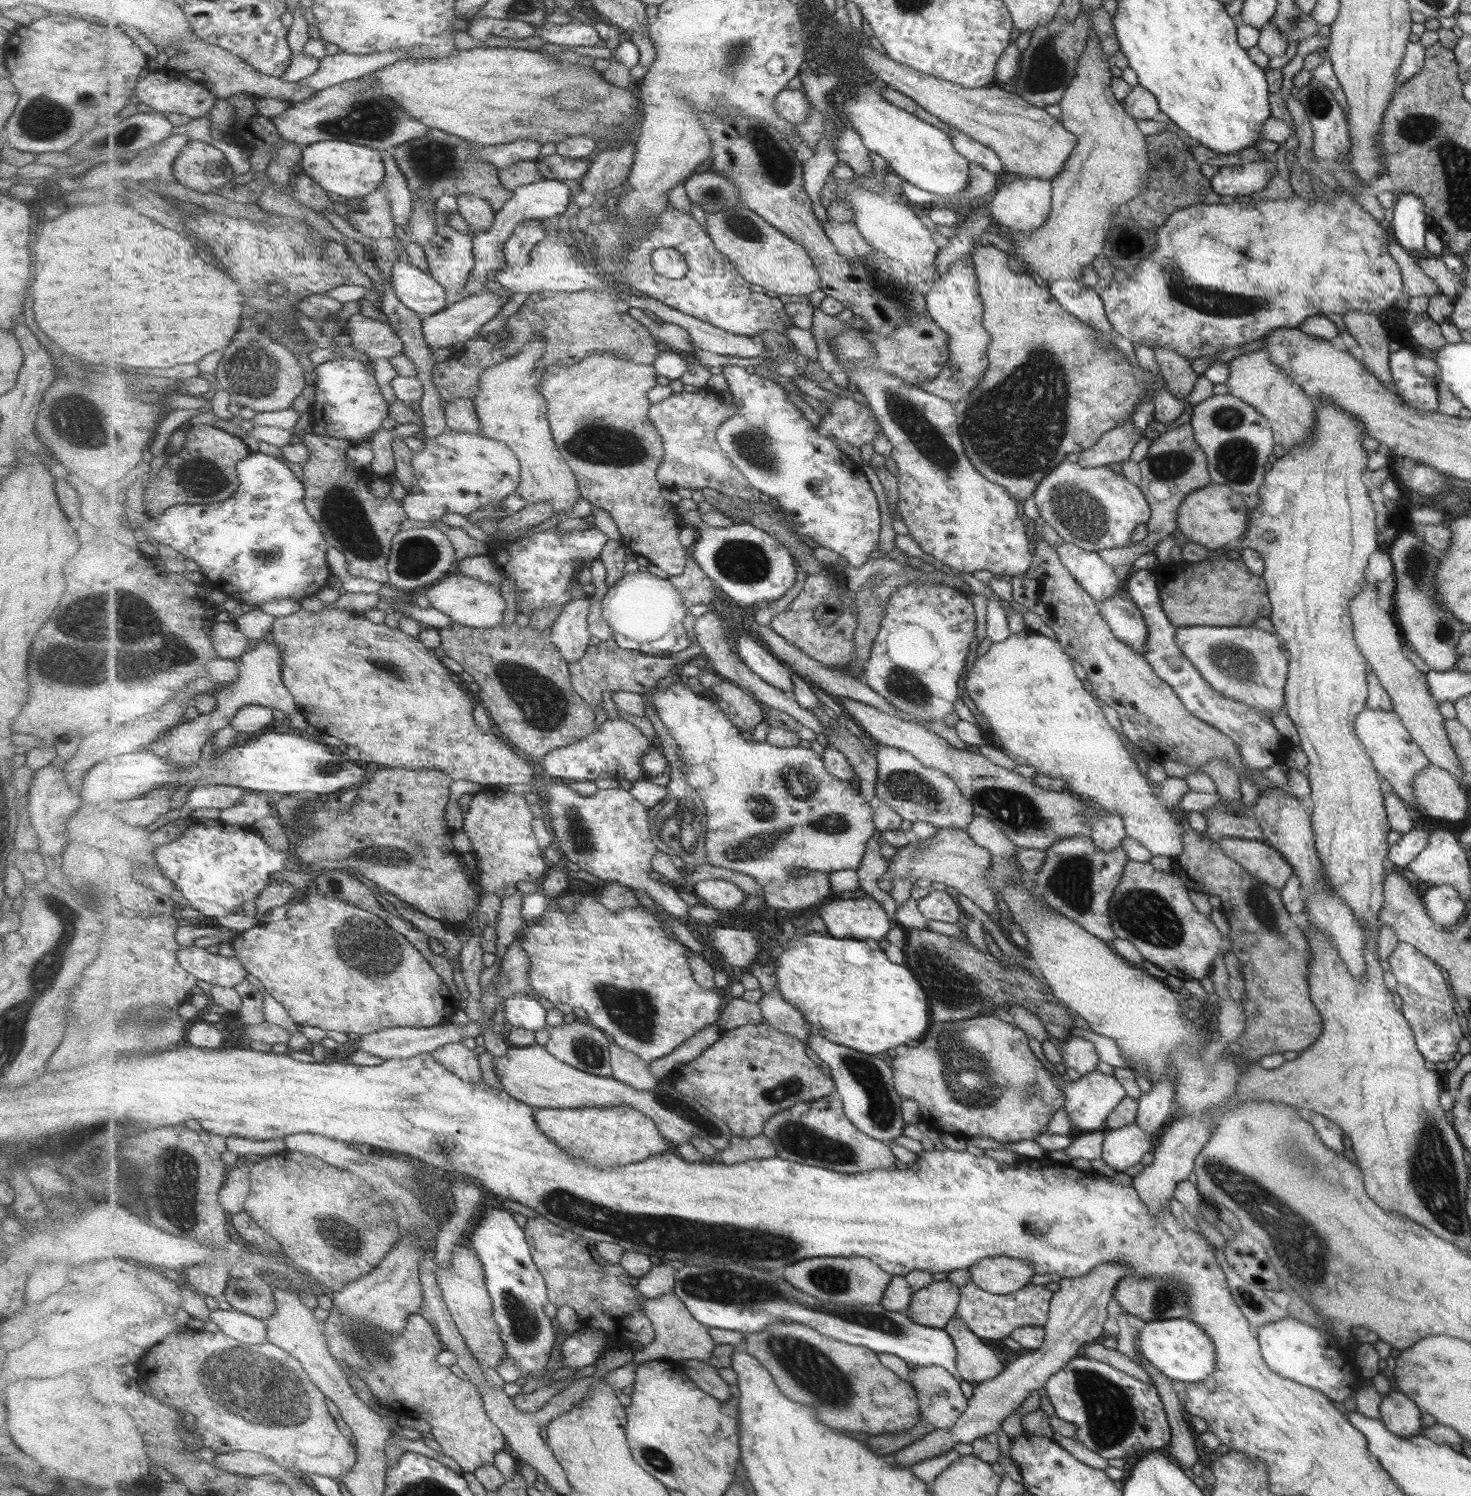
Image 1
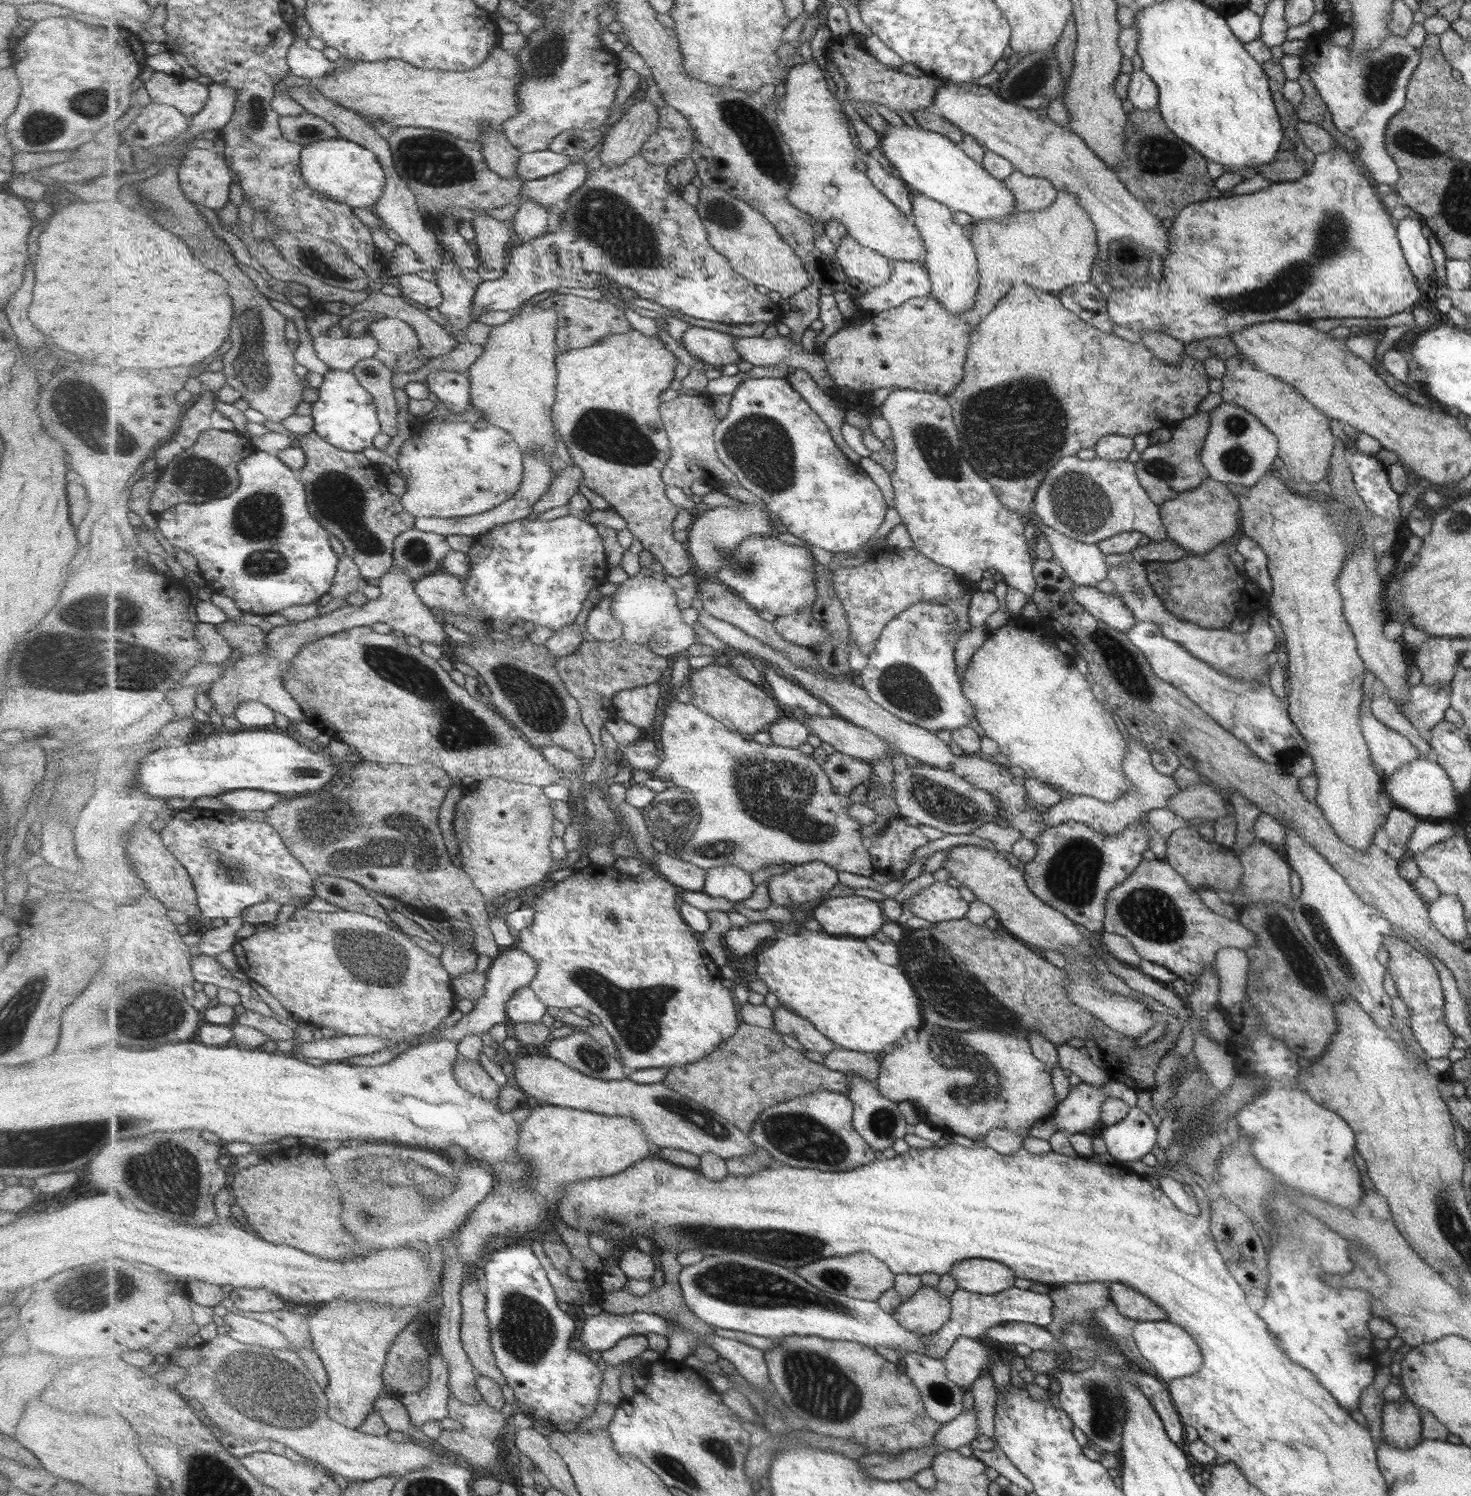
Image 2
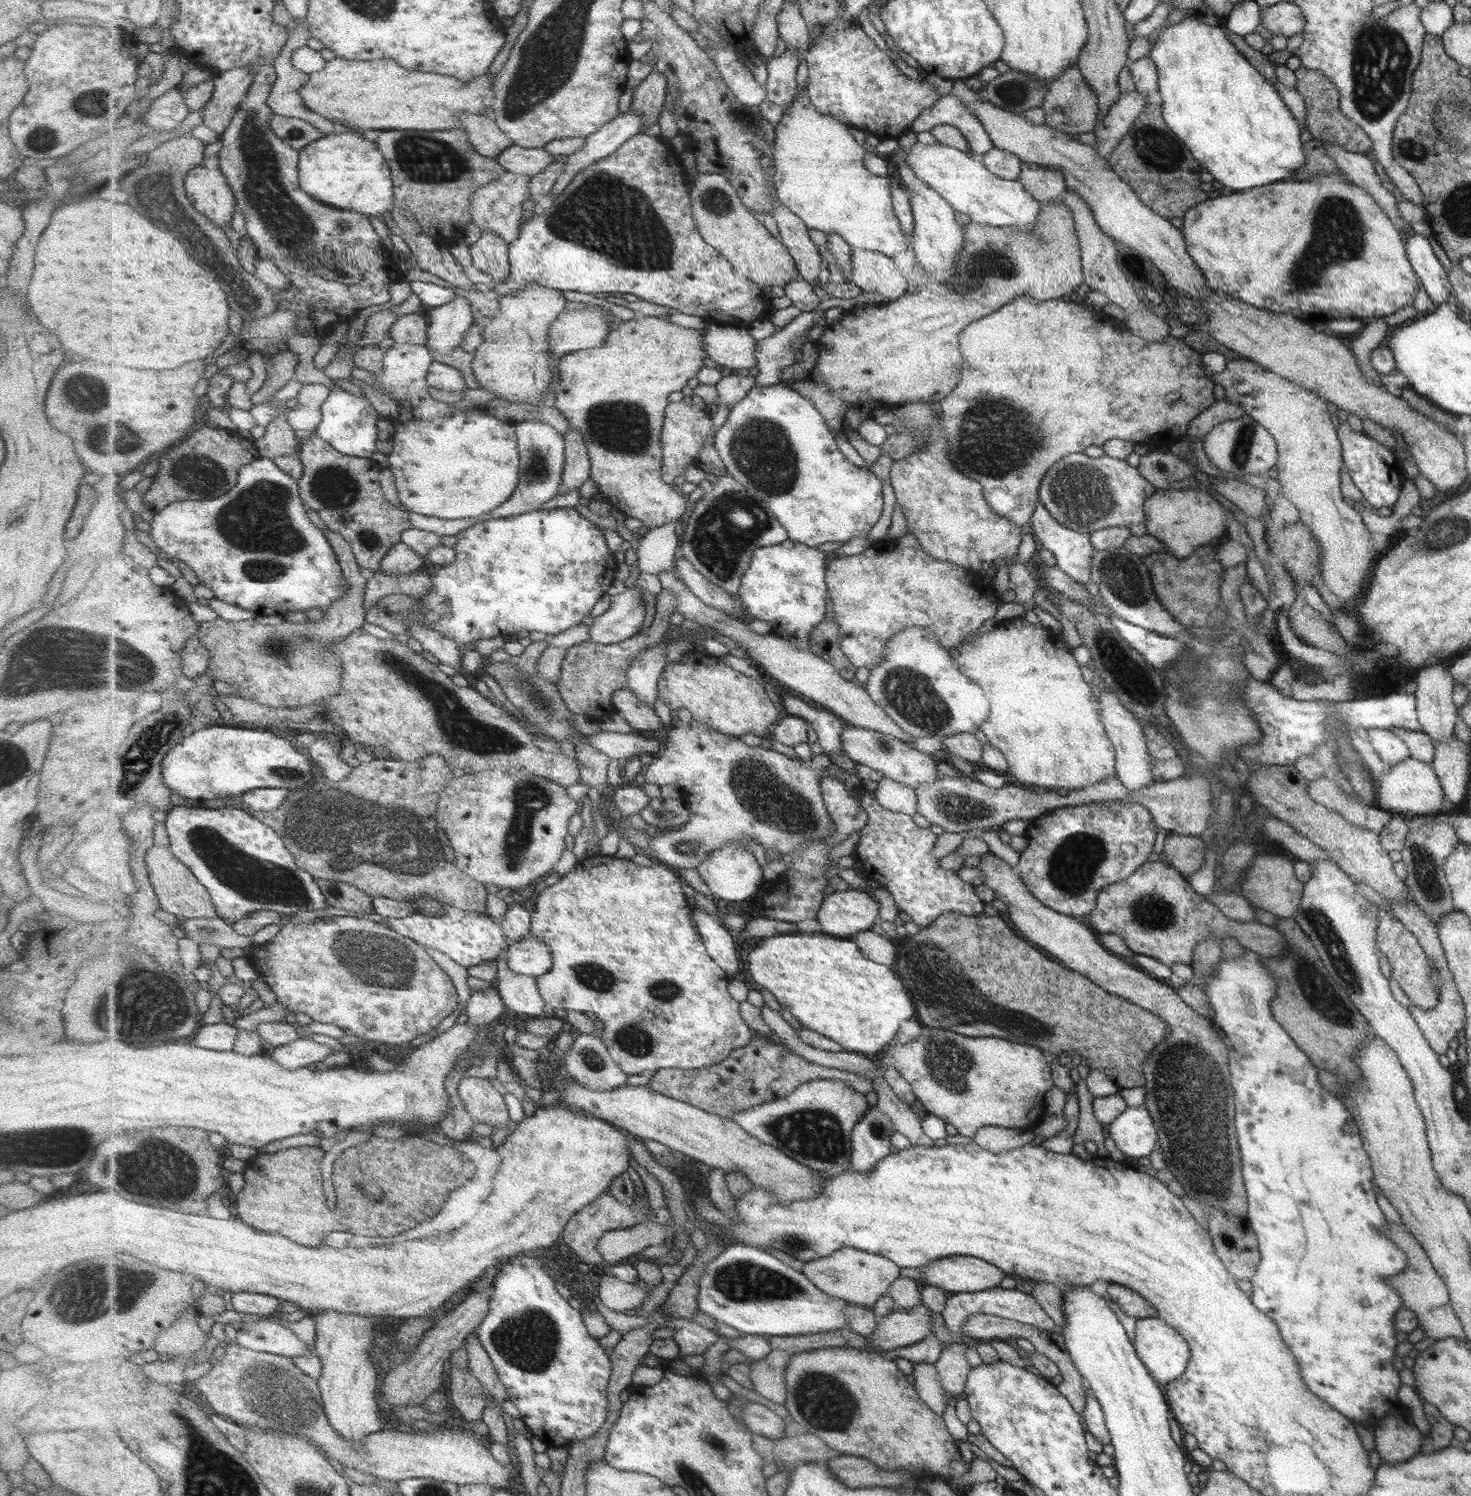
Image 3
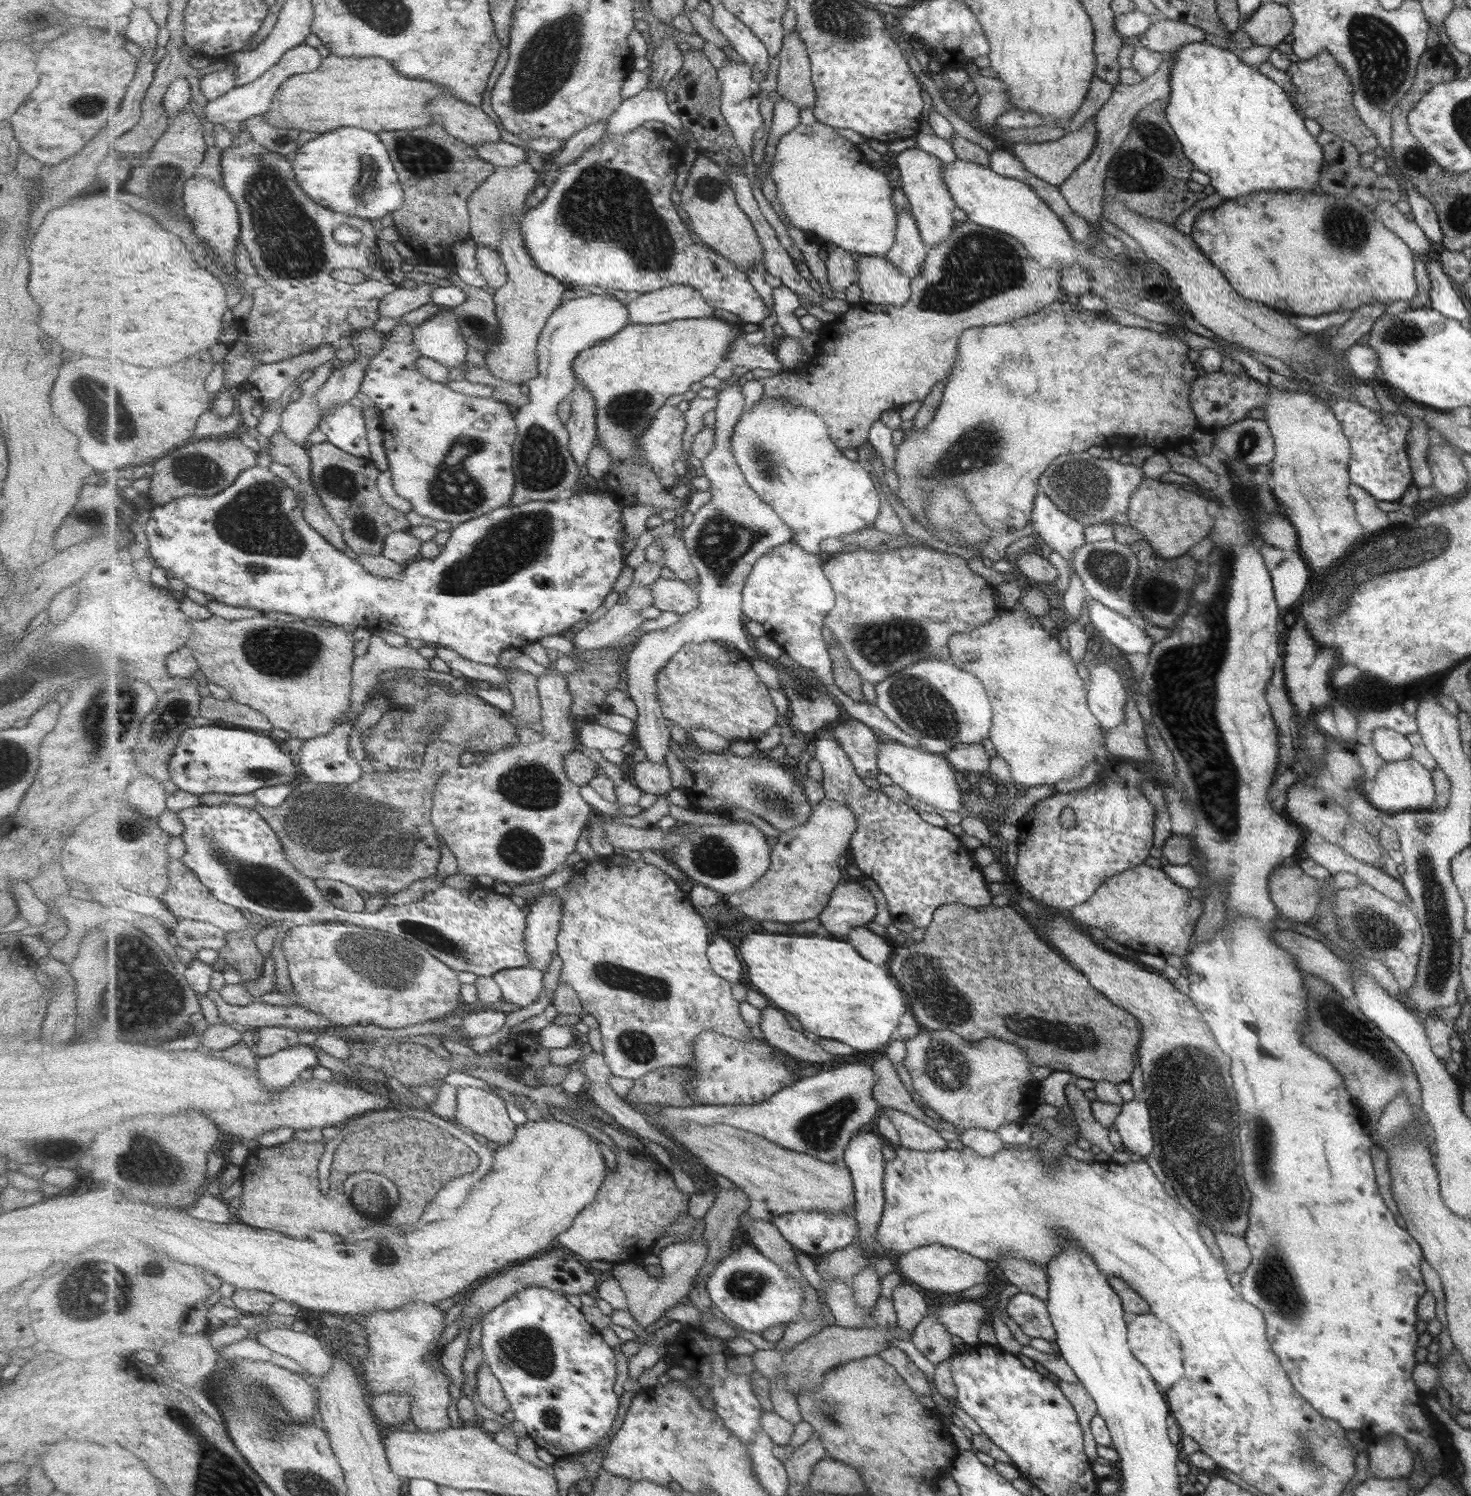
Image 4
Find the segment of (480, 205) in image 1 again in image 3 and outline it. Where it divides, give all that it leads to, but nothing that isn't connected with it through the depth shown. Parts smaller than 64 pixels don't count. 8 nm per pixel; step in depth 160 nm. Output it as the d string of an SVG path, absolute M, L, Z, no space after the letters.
M482 232L472 245L473 264L493 278L493 284L507 282L511 276L510 245L498 234Z

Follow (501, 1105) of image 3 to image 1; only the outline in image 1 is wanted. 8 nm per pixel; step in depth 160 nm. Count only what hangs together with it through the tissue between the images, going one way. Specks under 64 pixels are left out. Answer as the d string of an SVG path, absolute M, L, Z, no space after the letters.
M461 1042L445 1044L432 1052L447 1070L459 1075L464 1081L483 1084L483 1074L479 1068L479 1056L473 1049L463 1046Z

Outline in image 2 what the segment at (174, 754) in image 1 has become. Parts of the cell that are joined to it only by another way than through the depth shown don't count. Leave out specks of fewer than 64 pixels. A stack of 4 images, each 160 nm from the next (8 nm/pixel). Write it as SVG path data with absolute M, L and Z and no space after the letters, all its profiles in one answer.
M400 568L392 569L381 578L379 584L381 593L379 598L367 601L363 606L342 605L324 615L312 616L309 620L300 623L285 624L274 627L266 636L266 649L260 655L251 655L232 663L226 668L224 675L213 683L209 696L214 702L216 712L223 716L235 716L236 708L247 702L255 700L275 712L285 715L289 722L307 721L307 715L301 708L299 701L286 689L282 682L282 672L290 666L294 656L305 646L317 639L331 636L355 627L371 626L375 622L384 622L391 625L394 630L404 635L413 635L422 642L434 642L439 646L445 644L447 634L435 615L418 595L415 581L409 574Z

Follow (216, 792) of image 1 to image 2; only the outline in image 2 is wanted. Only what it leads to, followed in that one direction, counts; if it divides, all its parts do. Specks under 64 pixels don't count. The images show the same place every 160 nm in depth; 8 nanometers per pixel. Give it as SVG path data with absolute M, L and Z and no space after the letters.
M237 790L221 794L218 797L229 810L233 811L268 811L275 807L279 800L285 800L285 796L273 792L259 790Z

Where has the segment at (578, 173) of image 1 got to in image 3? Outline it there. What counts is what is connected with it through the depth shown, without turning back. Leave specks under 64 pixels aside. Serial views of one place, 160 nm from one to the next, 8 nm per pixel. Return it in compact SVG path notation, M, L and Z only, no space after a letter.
M517 144L508 148L497 161L508 172L531 177L545 172L554 163L553 155L544 148L525 148Z

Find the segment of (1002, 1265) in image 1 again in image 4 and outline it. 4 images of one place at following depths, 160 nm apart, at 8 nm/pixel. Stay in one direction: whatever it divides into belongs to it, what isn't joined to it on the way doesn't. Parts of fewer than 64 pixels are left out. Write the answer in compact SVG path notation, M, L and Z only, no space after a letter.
M928 1245L918 1247L903 1256L899 1256L898 1272L913 1284L933 1292L960 1293L975 1284L987 1284L989 1280L989 1266L982 1259L977 1260L974 1255L963 1251L940 1246Z

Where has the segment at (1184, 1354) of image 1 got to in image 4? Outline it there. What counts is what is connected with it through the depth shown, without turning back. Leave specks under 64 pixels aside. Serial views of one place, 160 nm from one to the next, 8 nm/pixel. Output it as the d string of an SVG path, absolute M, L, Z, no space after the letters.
M1150 1312L1135 1315L1135 1319L1127 1324L1127 1339L1131 1355L1147 1367L1151 1378L1159 1383L1161 1389L1170 1389L1183 1378L1182 1347L1179 1346L1178 1336L1166 1324L1159 1322L1155 1315Z

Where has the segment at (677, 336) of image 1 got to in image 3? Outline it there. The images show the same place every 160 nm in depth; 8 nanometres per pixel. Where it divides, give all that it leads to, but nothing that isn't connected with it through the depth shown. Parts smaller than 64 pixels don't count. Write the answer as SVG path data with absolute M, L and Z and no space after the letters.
M711 325L702 338L704 351L714 362L736 370L758 366L756 340L737 326Z

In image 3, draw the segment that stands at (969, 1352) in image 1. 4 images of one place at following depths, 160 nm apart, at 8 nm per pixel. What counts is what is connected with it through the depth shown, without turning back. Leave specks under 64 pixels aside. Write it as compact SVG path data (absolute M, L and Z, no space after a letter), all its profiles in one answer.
M959 1343L942 1348L941 1356L933 1364L942 1387L955 1397L960 1397L964 1392L964 1380L971 1370L971 1366L963 1355L965 1347L964 1344Z

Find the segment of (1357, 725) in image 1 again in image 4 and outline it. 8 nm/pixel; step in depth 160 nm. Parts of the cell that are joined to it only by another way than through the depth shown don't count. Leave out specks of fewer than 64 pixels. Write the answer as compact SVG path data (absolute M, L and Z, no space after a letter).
M1385 728L1376 729L1368 734L1364 739L1373 744L1375 753L1385 763L1410 759L1413 747L1406 736Z

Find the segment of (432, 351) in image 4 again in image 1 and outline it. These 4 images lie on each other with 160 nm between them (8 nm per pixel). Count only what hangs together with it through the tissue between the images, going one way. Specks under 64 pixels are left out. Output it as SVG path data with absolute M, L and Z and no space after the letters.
M449 227L438 229L438 232L430 241L430 245L424 247L424 252L428 260L430 275L434 280L437 280L446 293L461 293L465 292L465 286L475 270L474 258L474 237L471 232L463 234Z

